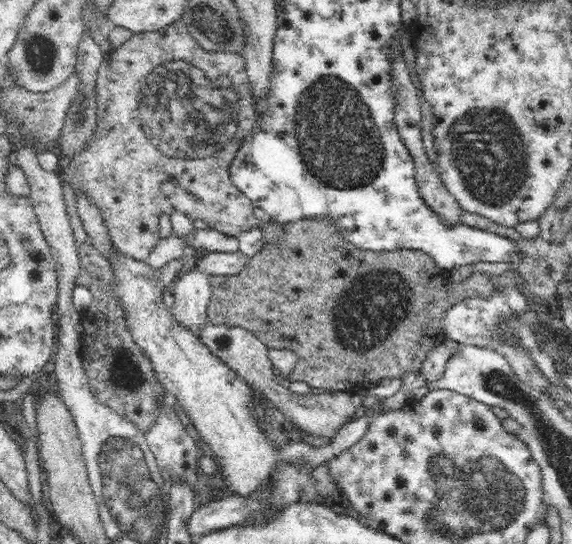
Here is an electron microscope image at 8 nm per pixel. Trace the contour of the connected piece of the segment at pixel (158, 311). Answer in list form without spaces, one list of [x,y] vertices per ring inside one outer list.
[[[114,250],[110,262],[114,276],[112,296],[116,296],[116,300],[124,308],[126,328],[130,330],[134,342],[150,356],[156,378],[168,390],[170,400],[178,400],[184,406],[194,428],[202,436],[202,444],[210,444],[214,448],[216,458],[222,462],[220,472],[224,472],[224,478],[228,480],[228,486],[230,490],[234,490],[234,494],[248,496],[260,486],[266,486],[276,464],[280,462],[312,462],[318,468],[322,462],[336,458],[366,436],[372,424],[372,414],[356,418],[354,422],[342,426],[332,444],[326,448],[314,448],[304,442],[290,442],[282,448],[274,448],[272,442],[268,442],[264,432],[258,428],[256,418],[252,418],[254,410],[258,408],[254,404],[256,392],[248,388],[246,382],[224,364],[224,360],[214,356],[194,330],[188,330],[182,322],[176,322],[172,310],[166,308],[162,298],[182,270],[180,262],[182,258],[172,260],[162,268],[152,268],[148,262],[134,260]]]

